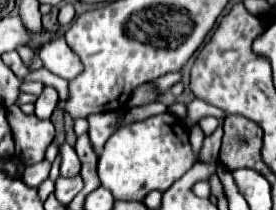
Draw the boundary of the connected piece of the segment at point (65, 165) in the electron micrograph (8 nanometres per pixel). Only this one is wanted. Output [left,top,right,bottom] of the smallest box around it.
[60,143,80,177]

